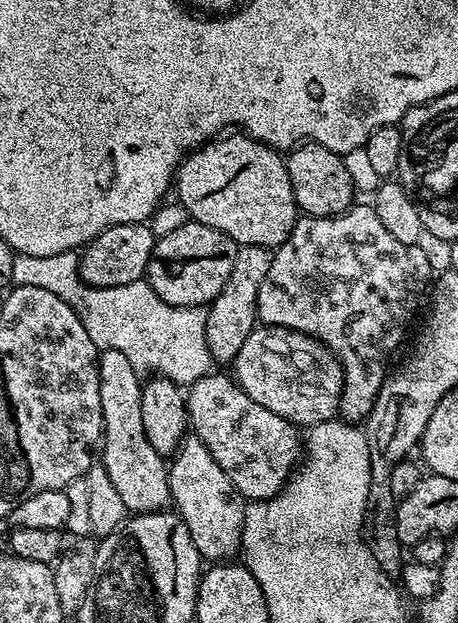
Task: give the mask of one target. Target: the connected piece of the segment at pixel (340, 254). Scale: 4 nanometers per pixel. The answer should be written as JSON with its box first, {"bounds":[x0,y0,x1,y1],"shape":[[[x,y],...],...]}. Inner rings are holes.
{"bounds":[256,203,432,422],"shape":[[[357,203],[349,208],[341,216],[301,215],[297,219],[294,230],[286,238],[286,242],[273,251],[270,270],[258,290],[258,302],[256,303],[256,315],[261,325],[273,328],[288,328],[292,332],[304,332],[308,336],[319,340],[340,361],[340,367],[344,369],[344,389],[340,395],[339,415],[348,422],[364,422],[369,419],[372,408],[375,406],[376,399],[379,396],[380,387],[383,386],[384,379],[390,372],[388,359],[399,350],[400,343],[407,338],[408,327],[411,326],[412,319],[415,318],[416,311],[420,308],[420,299],[423,298],[424,291],[426,291],[425,296],[429,291],[430,278],[428,282],[428,275],[432,272],[432,264],[428,261],[428,256],[423,252],[423,247],[420,244],[398,242],[398,238],[394,238],[394,234],[390,234],[390,230],[386,230],[386,226],[382,226],[382,222],[378,222],[378,214],[375,207],[368,205],[367,208],[366,205],[359,204]]]}

